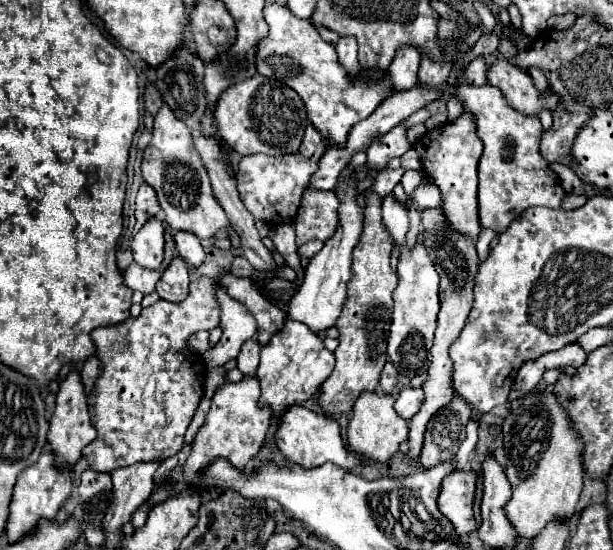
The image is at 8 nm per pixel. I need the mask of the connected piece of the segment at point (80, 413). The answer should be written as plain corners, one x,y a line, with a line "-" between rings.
74,371
60,383
60,389
56,393
56,409
54,409
54,415
50,419
48,445
54,453
54,465
56,467
72,467
82,457
82,449
88,443
92,443
94,439
96,439
96,429
90,423
84,385
80,381
80,375

